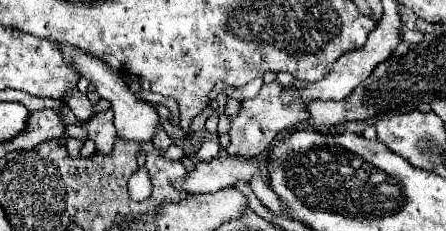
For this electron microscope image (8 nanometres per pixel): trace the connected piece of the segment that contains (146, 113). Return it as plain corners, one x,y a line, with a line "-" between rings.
55,43
61,51
63,51
63,57
67,61
73,63
75,69
79,69
79,73
83,77
87,77
91,83
95,83
97,87
97,93
107,99
111,103
111,109
115,113
115,129
117,129
117,135
123,139
123,141
153,141
153,137
159,133
161,129
161,119
159,119
159,113
157,109
149,103
149,101
141,101
135,97
135,93
129,91
129,87
121,81
119,77
119,71
111,69
107,63
95,59
95,57
89,57
85,53
81,53
79,49
71,49
69,45
59,45

